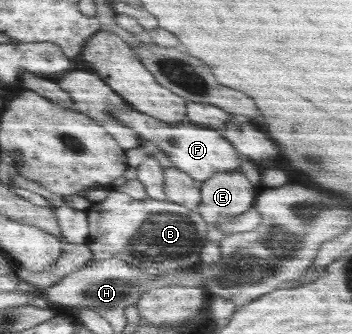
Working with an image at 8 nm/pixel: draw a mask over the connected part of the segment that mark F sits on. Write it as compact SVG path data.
M127 106L110 108L110 111L125 126L132 128L141 140L152 142L159 150L164 150L171 159L172 166L186 172L193 180L205 182L213 174L240 168L243 157L218 129L191 122L163 124L160 120Z

